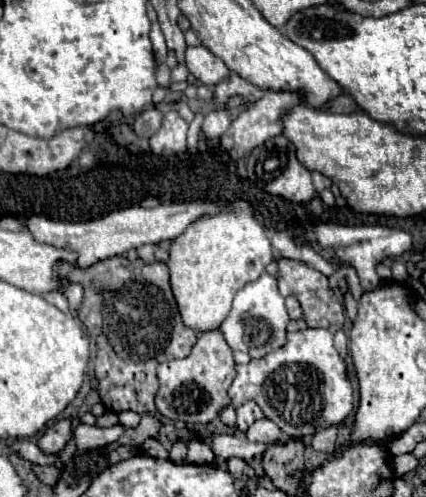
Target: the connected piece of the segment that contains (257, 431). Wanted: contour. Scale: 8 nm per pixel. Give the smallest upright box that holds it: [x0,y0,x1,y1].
[247,419,283,443]

